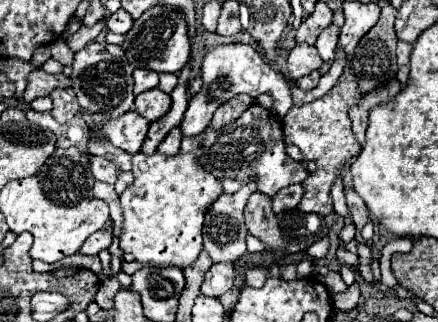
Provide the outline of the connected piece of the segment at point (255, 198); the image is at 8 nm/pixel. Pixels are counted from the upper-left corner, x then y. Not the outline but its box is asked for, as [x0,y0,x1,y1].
[244,192,284,248]

